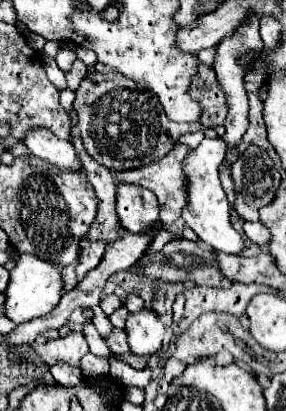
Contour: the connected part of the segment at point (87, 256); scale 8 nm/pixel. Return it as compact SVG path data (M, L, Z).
M92 240L92 242L84 244L80 262L78 262L78 266L76 266L76 276L78 276L78 280L82 280L94 266L100 264L104 250L106 250L106 242L102 242L102 240Z

